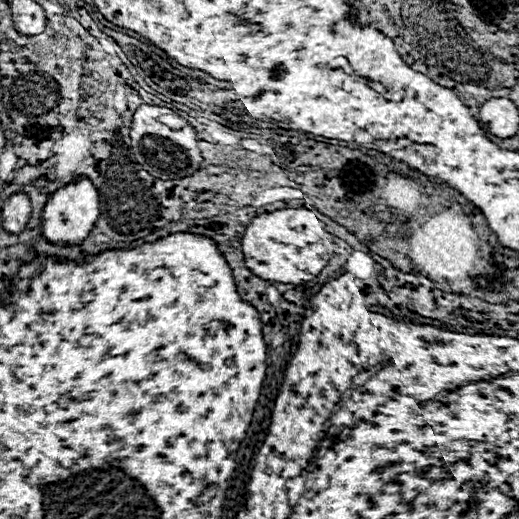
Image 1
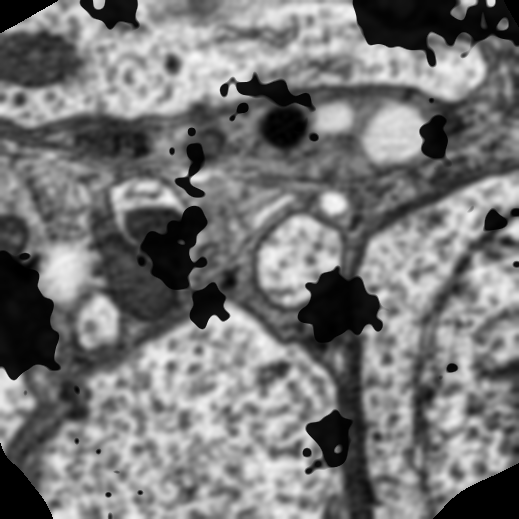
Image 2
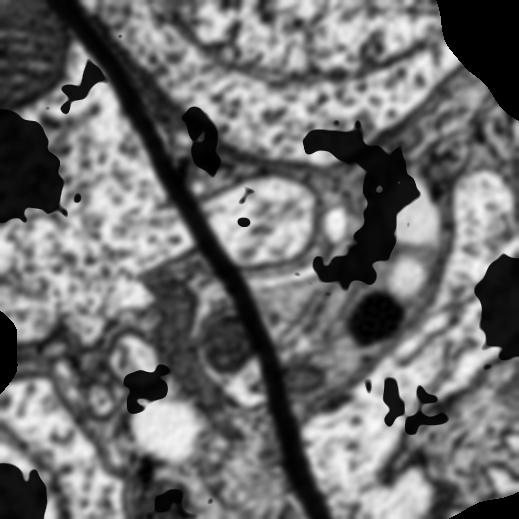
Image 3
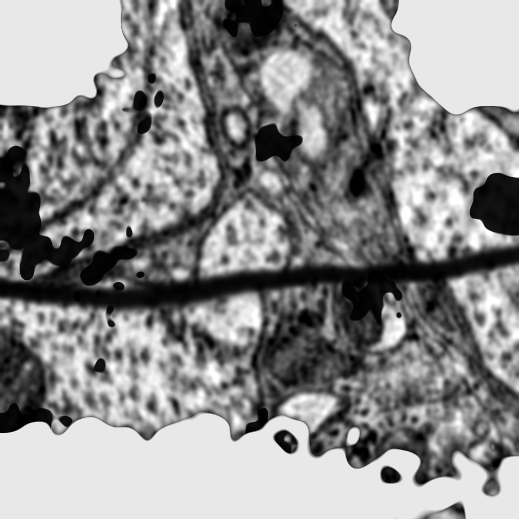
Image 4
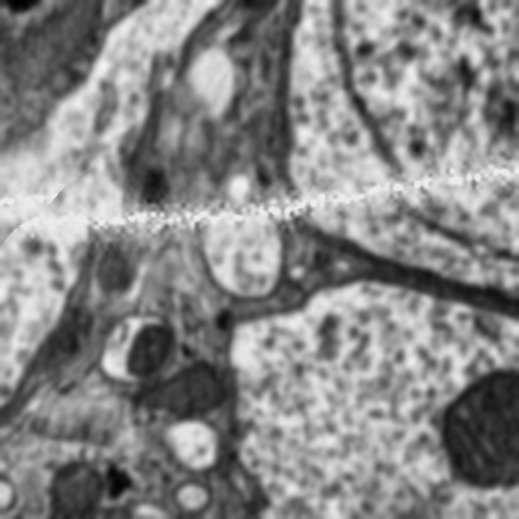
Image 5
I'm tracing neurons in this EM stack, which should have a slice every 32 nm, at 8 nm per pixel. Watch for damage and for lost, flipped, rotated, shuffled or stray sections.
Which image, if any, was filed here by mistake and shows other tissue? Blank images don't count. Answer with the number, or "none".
none

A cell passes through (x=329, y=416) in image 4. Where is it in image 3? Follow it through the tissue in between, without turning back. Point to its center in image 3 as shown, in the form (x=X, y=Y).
(x=133, y=361)

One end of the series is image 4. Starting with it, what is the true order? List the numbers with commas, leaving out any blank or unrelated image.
4, 5, 1, 2, 3

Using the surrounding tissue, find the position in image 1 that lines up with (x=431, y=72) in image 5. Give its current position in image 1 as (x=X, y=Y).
(x=492, y=434)

